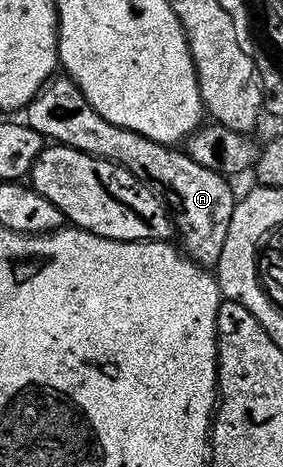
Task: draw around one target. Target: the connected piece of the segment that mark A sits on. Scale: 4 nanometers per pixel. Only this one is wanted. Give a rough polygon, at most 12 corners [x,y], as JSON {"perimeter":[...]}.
{"perimeter":[[45,88],[26,125],[161,195],[182,250],[215,267],[238,194],[183,149]]}

